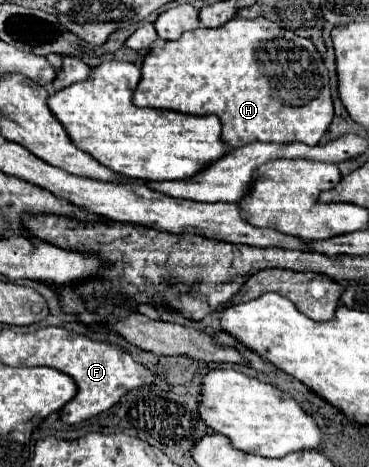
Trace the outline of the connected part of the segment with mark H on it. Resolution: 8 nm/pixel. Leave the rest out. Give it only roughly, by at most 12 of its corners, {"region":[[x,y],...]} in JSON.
{"region":[[233,17],[149,49],[137,107],[217,115],[223,141],[317,145],[309,39]]}

